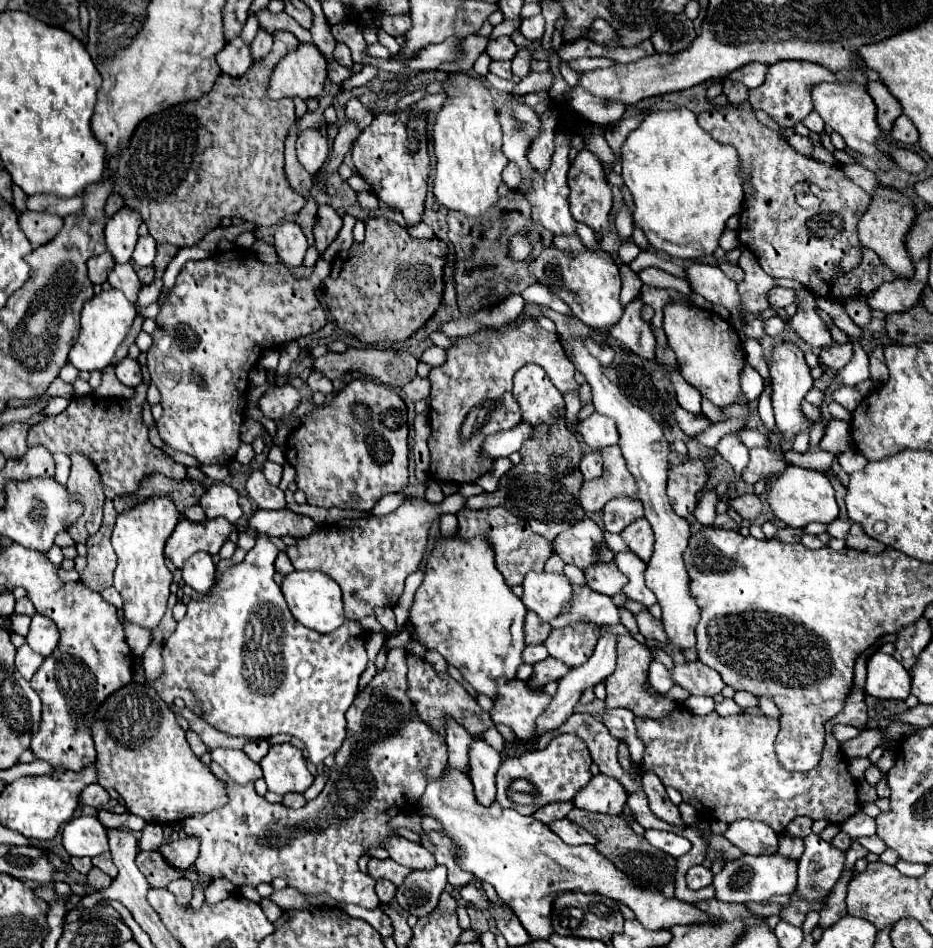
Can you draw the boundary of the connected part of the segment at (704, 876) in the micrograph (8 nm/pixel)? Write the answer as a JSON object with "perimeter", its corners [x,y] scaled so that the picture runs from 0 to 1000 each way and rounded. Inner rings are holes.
{"perimeter":[[[752,912],[740,915],[735,921],[735,931],[740,938],[752,938],[763,931],[763,919],[755,917]]]}

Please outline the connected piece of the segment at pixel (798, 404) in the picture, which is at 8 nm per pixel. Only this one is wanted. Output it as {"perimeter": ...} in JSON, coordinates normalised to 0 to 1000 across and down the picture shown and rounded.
{"perimeter":[[[838,362],[830,368],[827,374],[827,383],[825,383],[825,398],[827,398],[827,429],[830,429],[830,438],[832,438],[832,450],[838,459],[842,459],[845,463],[857,459],[860,455],[870,455],[870,444],[862,438],[860,434],[860,423],[864,419],[864,415],[870,410],[872,400],[868,396],[868,387],[862,381],[862,372],[849,364],[849,362]]]}

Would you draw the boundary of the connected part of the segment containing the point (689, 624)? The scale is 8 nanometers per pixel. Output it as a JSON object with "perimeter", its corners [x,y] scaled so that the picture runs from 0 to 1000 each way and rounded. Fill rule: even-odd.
{"perimeter":[[[611,355],[607,358],[607,362],[611,364],[607,368],[609,379],[613,381],[613,385],[617,387],[617,391],[622,391],[628,402],[635,408],[635,423],[637,423],[637,431],[650,440],[660,442],[662,455],[665,455],[665,472],[667,472],[667,480],[673,488],[673,495],[677,497],[684,514],[686,514],[686,528],[690,533],[690,545],[697,550],[701,564],[703,564],[703,573],[701,573],[701,585],[699,592],[692,598],[692,617],[697,623],[701,623],[701,628],[705,630],[705,636],[710,640],[710,657],[712,664],[716,666],[718,676],[729,682],[744,682],[746,680],[746,672],[744,672],[744,664],[750,657],[750,640],[746,640],[746,632],[740,626],[740,611],[737,611],[737,602],[733,596],[733,581],[737,577],[740,571],[740,552],[735,547],[729,547],[714,524],[714,505],[716,505],[716,480],[718,480],[718,467],[712,463],[712,457],[707,453],[707,448],[686,429],[677,427],[667,412],[652,402],[652,398],[647,396],[647,389],[643,385],[643,381],[639,377],[635,377],[635,372],[628,366],[628,355]]]}

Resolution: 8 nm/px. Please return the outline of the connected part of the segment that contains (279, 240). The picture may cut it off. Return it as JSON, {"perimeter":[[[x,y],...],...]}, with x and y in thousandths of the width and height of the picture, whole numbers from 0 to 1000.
{"perimeter":[[[317,233],[300,235],[294,246],[294,263],[304,280],[309,282],[324,280],[330,263],[330,254],[324,239]]]}

